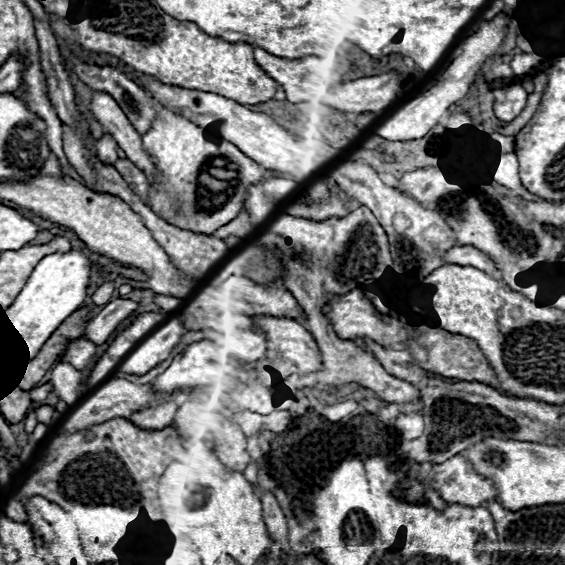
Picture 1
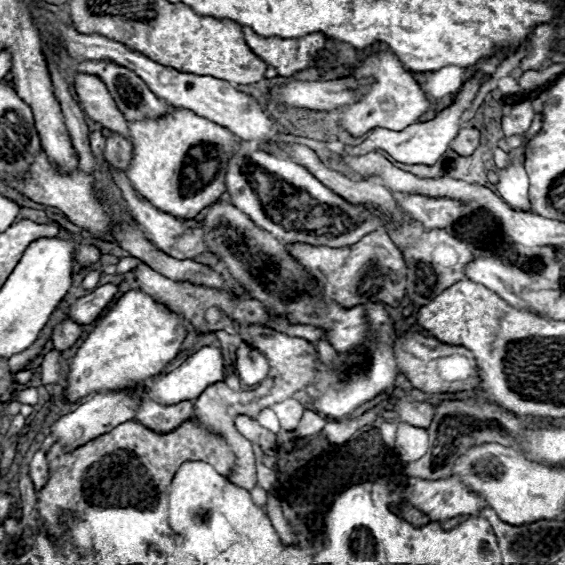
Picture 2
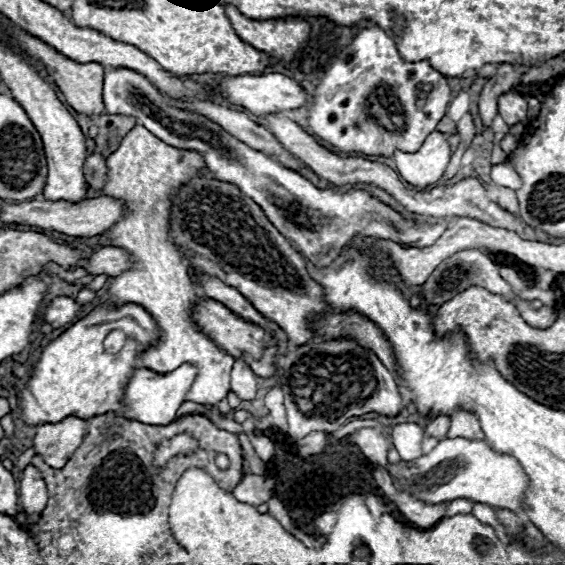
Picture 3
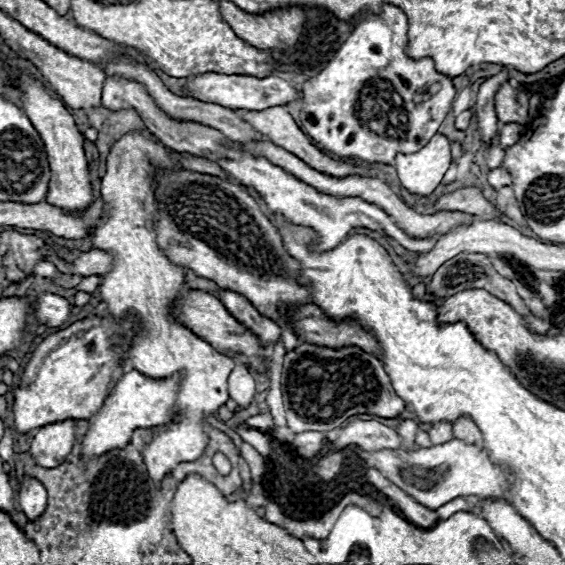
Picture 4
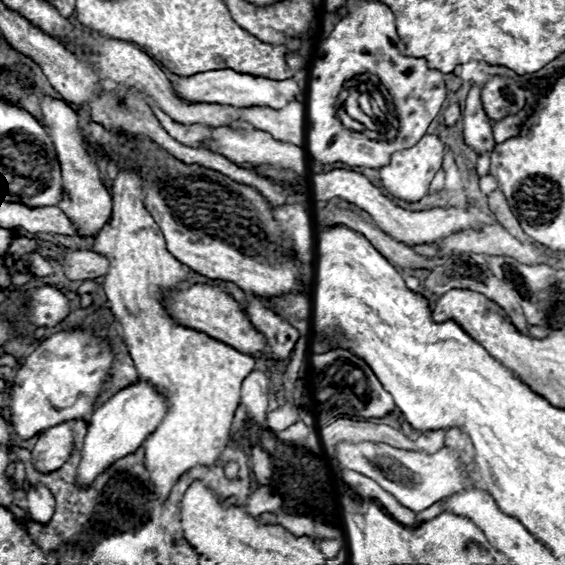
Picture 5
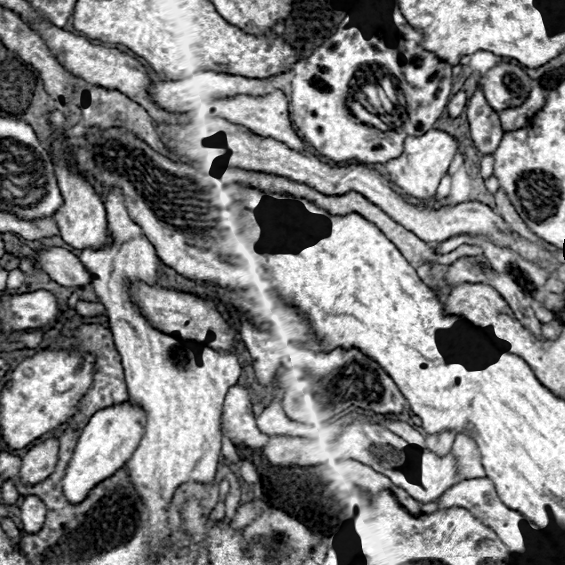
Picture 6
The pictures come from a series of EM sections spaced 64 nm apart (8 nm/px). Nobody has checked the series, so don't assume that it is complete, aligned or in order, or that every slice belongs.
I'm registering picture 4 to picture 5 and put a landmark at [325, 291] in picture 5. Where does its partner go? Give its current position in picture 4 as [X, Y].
[341, 290]

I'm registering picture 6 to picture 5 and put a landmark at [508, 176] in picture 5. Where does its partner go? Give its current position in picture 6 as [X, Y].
[513, 171]

